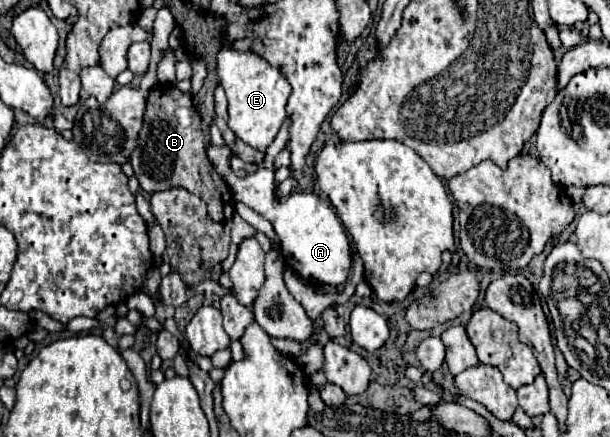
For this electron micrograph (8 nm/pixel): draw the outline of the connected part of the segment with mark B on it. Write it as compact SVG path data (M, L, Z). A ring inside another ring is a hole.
M159 84L151 90L143 114L143 128L137 138L137 148L129 158L139 186L153 194L181 186L195 196L201 196L207 204L207 212L215 222L225 222L227 206L233 206L231 192L223 178L213 170L205 156L205 136L201 130L201 116L197 116L191 94L185 94L169 84ZM185 112L191 114L185 120Z

